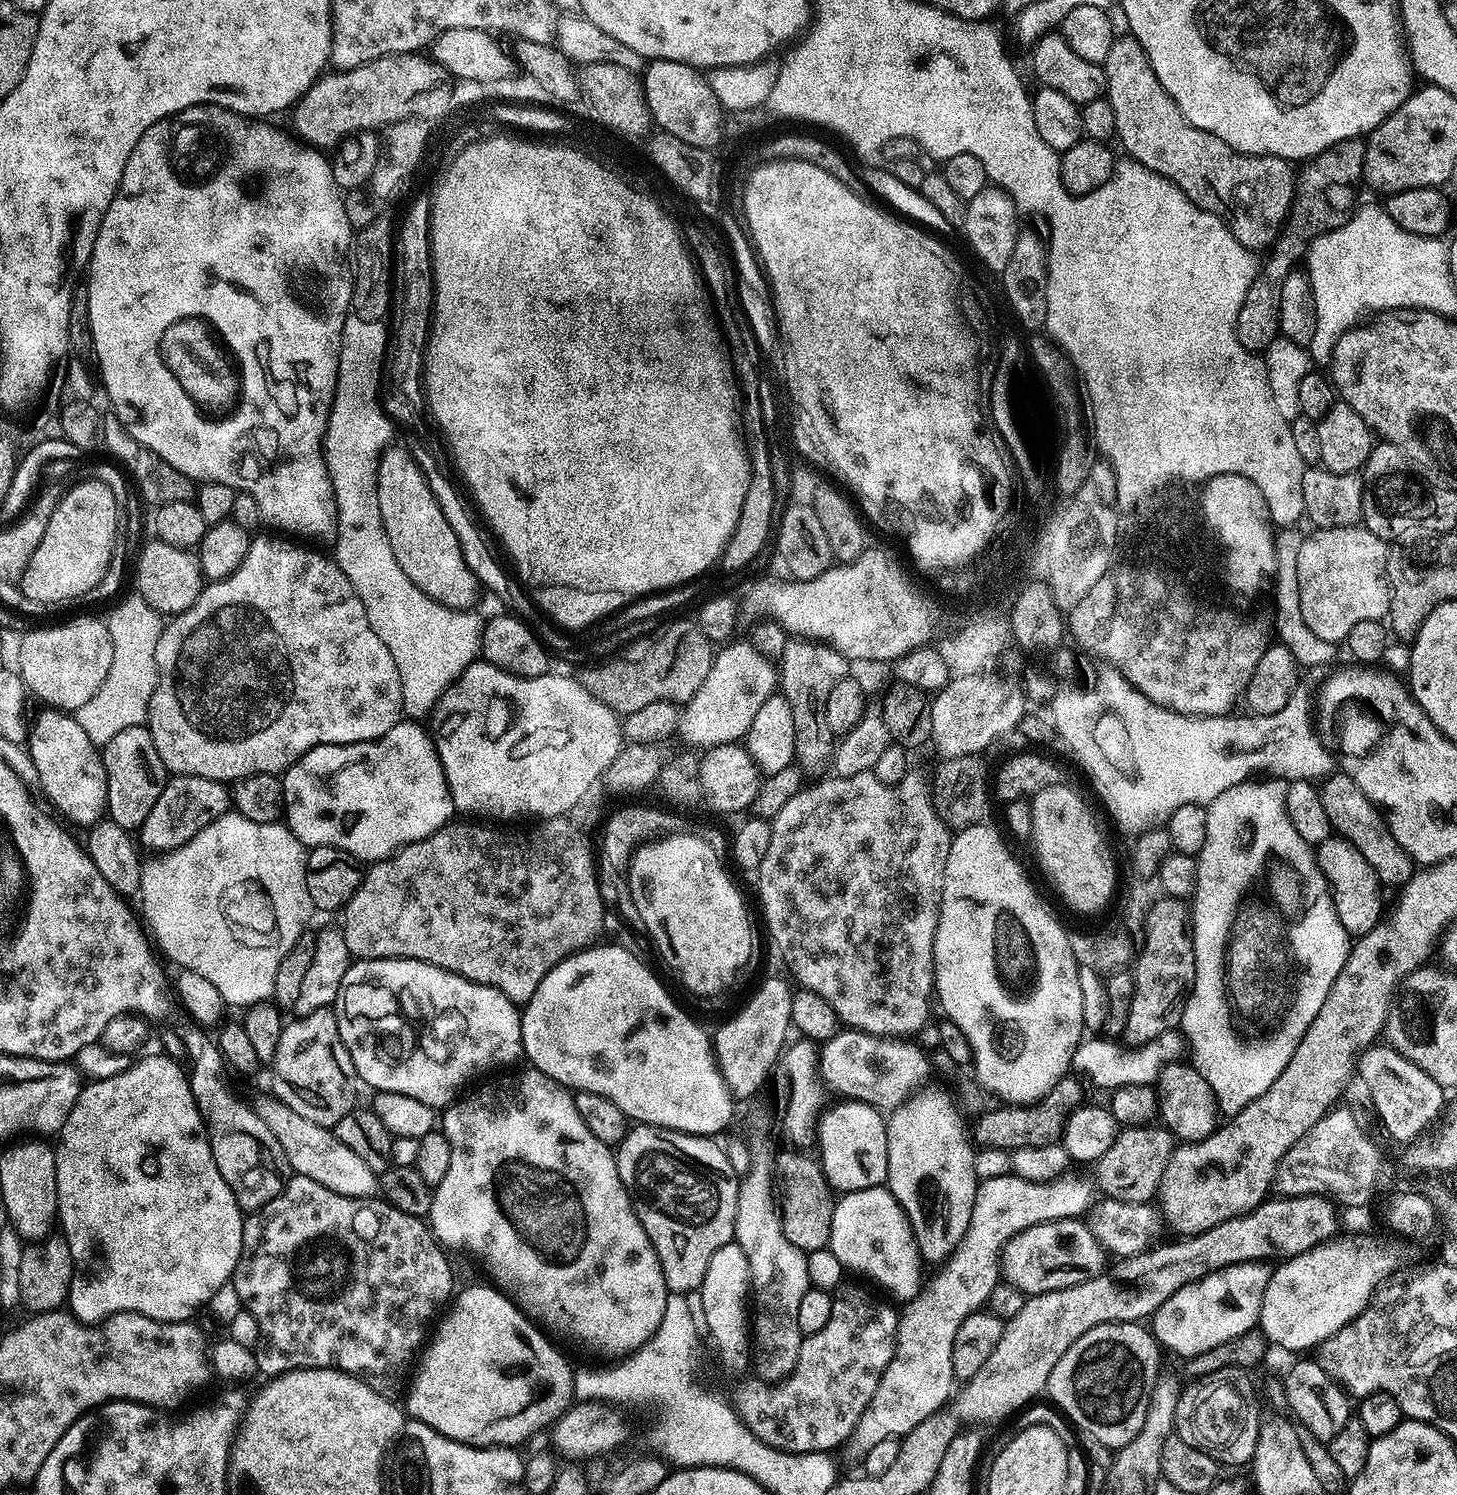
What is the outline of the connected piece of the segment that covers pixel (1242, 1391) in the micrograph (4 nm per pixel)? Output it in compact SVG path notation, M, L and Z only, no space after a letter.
M1242 1368L1218 1370L1214 1374L1204 1376L1201 1380L1187 1383L1178 1398L1175 1435L1180 1436L1182 1442L1186 1442L1186 1446L1194 1446L1194 1450L1202 1450L1202 1454L1210 1454L1210 1458L1214 1458L1221 1466L1247 1465L1258 1446L1258 1436L1262 1425L1260 1400L1256 1397L1256 1388L1248 1376L1251 1375Z

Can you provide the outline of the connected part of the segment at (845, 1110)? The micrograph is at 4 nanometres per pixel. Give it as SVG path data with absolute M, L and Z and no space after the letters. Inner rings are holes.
M844 1100L836 1102L833 1108L825 1107L819 1113L816 1122L815 1143L820 1144L818 1163L824 1171L828 1185L837 1193L879 1188L888 1178L888 1125L879 1108L863 1104L861 1100Z

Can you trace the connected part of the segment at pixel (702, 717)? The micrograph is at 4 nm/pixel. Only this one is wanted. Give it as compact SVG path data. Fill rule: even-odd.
M728 642L713 655L710 674L706 676L706 682L694 694L692 700L687 701L680 718L679 735L686 736L690 741L703 746L715 746L717 744L734 744L743 741L750 730L750 724L758 715L758 710L768 698L774 695L778 688L778 668L769 657L759 652L751 642L734 644Z

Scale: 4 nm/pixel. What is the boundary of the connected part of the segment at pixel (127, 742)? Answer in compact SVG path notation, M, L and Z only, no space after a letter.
M134 725L106 742L102 755L106 770L107 819L118 822L123 828L139 830L146 822L146 814L154 810L154 802L158 802L158 794L162 794L170 775L158 754L158 746L154 746L148 727Z

